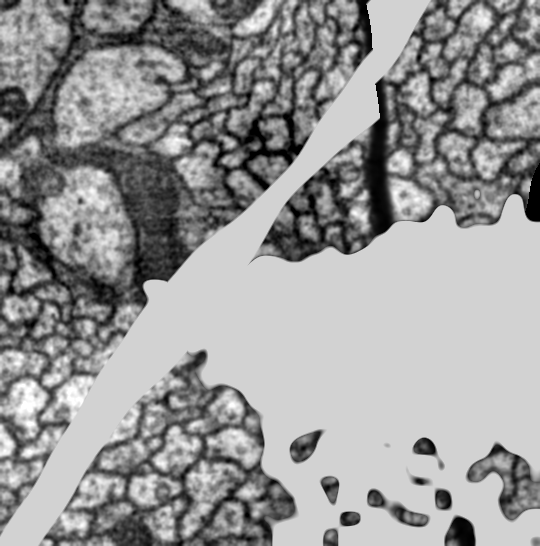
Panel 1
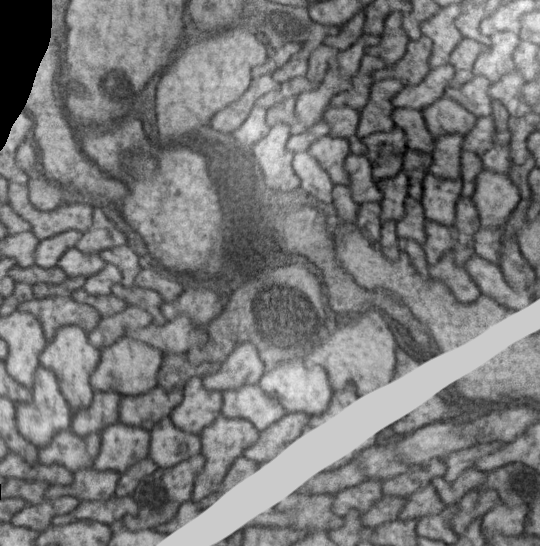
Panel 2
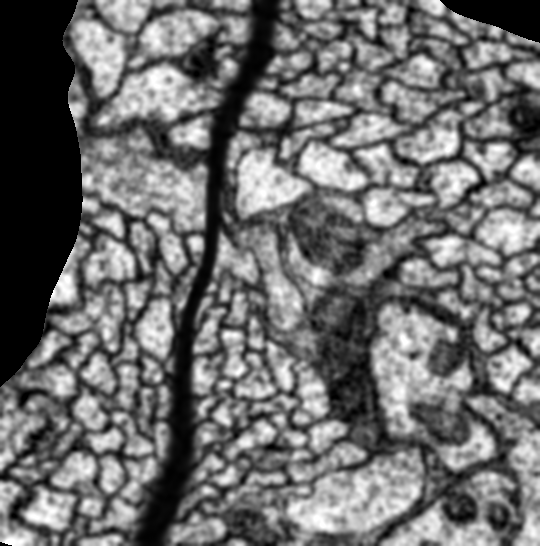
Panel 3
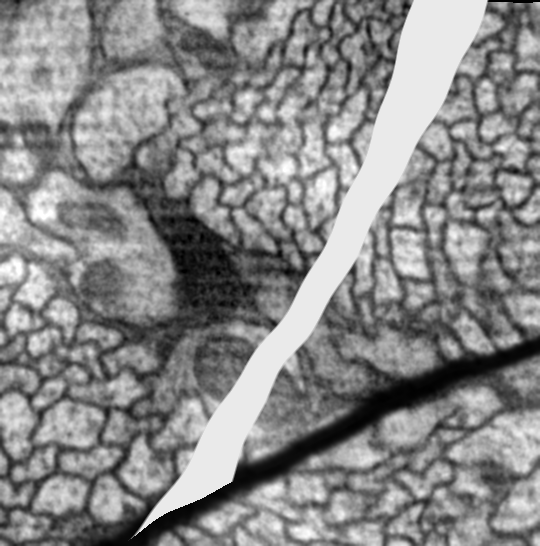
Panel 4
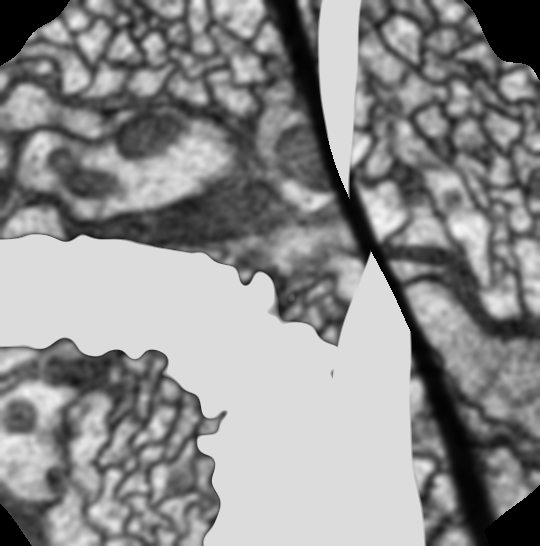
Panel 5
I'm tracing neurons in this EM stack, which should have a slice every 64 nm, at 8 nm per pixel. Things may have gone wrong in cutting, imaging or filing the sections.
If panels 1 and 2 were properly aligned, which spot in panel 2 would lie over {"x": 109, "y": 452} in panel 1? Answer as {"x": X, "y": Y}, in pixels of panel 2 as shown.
{"x": 131, "y": 401}

